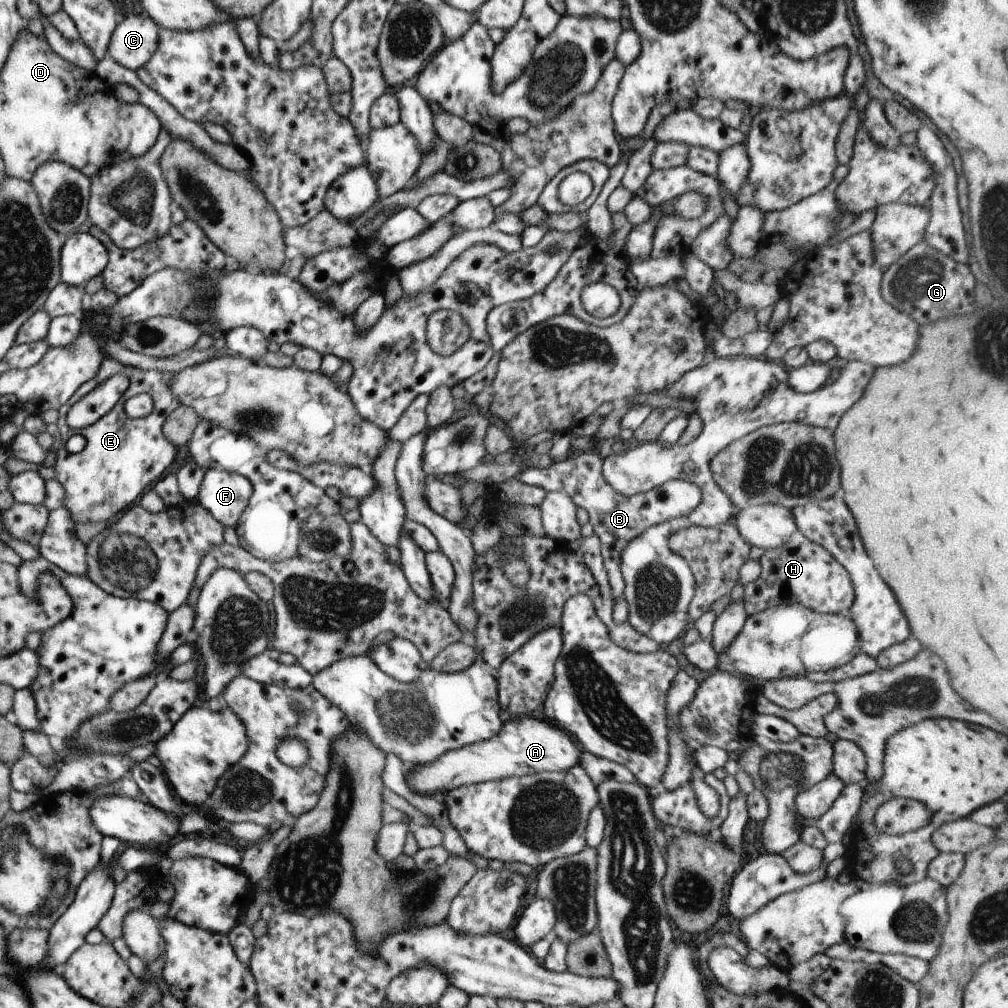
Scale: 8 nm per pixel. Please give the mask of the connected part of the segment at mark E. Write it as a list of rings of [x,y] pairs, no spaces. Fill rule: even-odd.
[[[103,357],[97,374],[81,384],[65,404],[58,408],[56,426],[62,442],[56,452],[53,480],[63,487],[63,507],[70,512],[74,524],[83,521],[113,520],[130,505],[136,504],[144,491],[161,476],[161,472],[173,464],[177,448],[163,436],[162,424],[166,416],[180,404],[180,400],[170,391],[170,380],[174,374],[172,371],[144,371],[121,364],[116,358]],[[111,375],[126,376],[129,383],[127,392],[109,412],[92,425],[81,430],[68,427],[66,423],[68,408]],[[141,392],[151,396],[153,411],[146,417],[131,419],[125,415],[123,403],[127,398]],[[73,434],[79,434],[85,439],[84,448],[78,453],[68,453],[63,445]]]

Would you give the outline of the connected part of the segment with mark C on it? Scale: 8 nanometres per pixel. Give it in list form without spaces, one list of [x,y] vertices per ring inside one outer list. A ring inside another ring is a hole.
[[[129,13],[113,29],[106,54],[118,65],[136,71],[157,50],[159,29],[149,17]]]

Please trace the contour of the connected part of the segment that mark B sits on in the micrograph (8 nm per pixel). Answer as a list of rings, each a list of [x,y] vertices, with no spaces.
[[[583,452],[570,455],[561,461],[550,462],[540,468],[527,467],[516,478],[523,484],[538,486],[545,491],[565,493],[576,507],[585,510],[593,534],[600,542],[600,555],[610,584],[610,599],[622,594],[624,580],[620,569],[621,551],[648,526],[675,517],[687,516],[698,504],[701,493],[698,486],[685,480],[668,480],[650,491],[626,497],[615,492],[603,478],[603,455],[597,452]]]

